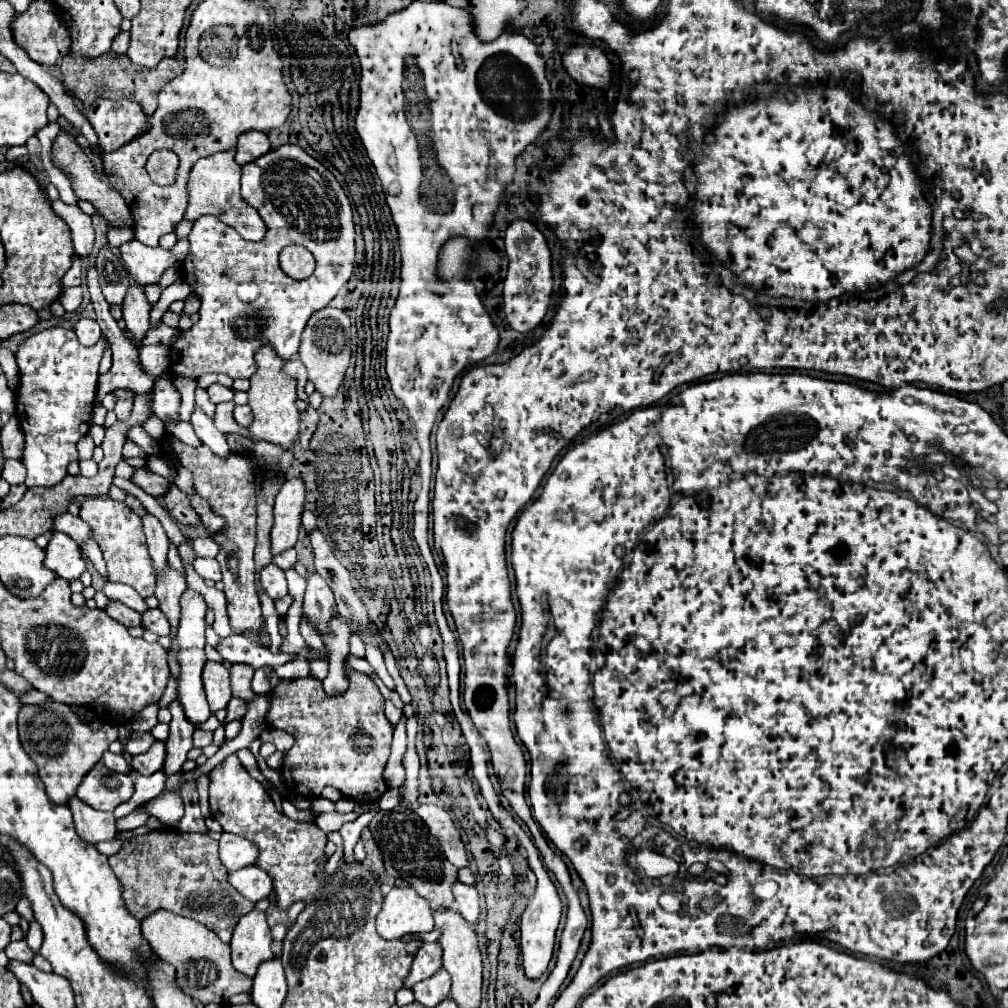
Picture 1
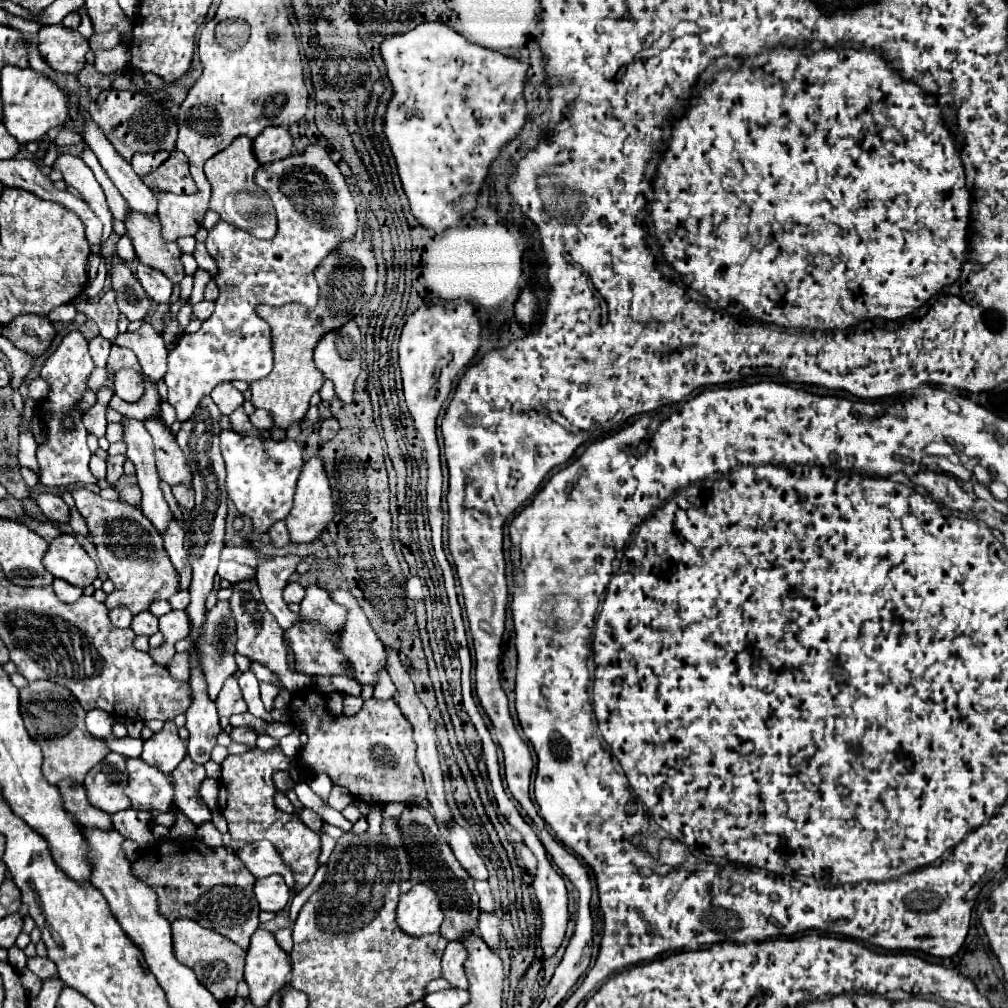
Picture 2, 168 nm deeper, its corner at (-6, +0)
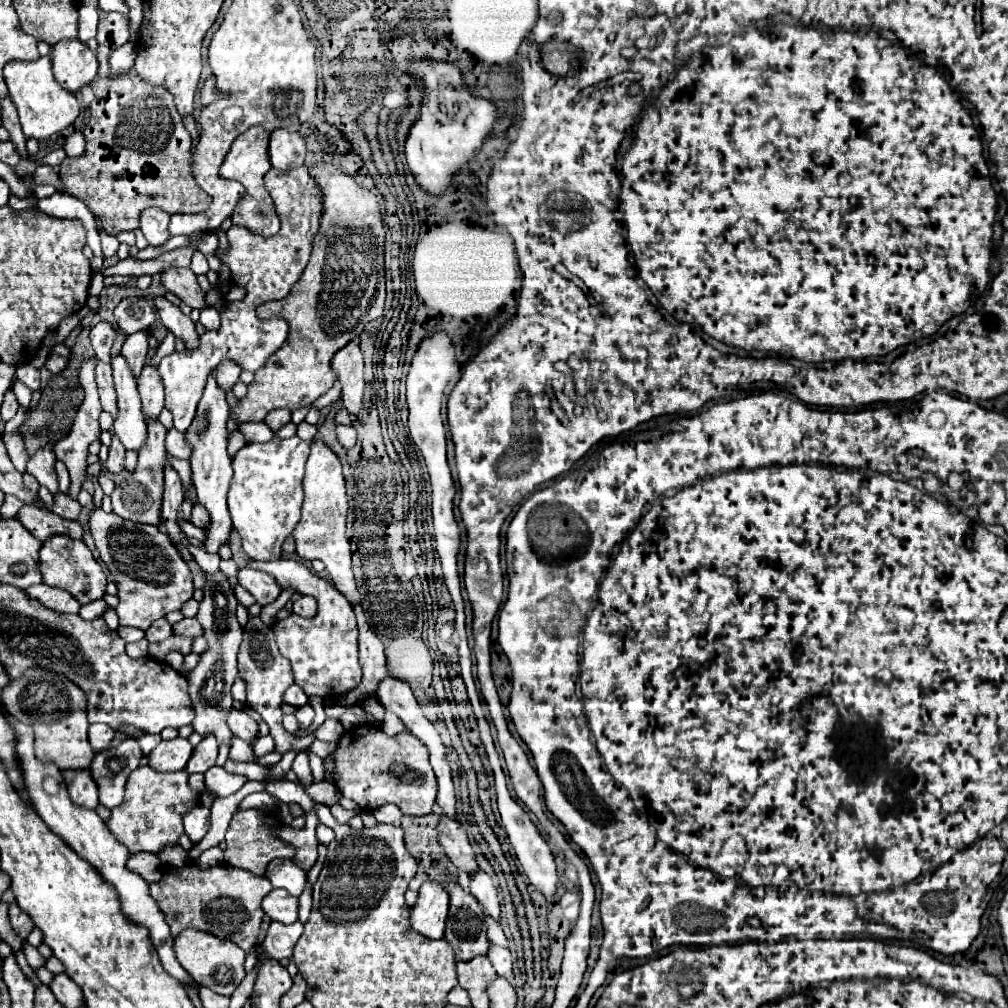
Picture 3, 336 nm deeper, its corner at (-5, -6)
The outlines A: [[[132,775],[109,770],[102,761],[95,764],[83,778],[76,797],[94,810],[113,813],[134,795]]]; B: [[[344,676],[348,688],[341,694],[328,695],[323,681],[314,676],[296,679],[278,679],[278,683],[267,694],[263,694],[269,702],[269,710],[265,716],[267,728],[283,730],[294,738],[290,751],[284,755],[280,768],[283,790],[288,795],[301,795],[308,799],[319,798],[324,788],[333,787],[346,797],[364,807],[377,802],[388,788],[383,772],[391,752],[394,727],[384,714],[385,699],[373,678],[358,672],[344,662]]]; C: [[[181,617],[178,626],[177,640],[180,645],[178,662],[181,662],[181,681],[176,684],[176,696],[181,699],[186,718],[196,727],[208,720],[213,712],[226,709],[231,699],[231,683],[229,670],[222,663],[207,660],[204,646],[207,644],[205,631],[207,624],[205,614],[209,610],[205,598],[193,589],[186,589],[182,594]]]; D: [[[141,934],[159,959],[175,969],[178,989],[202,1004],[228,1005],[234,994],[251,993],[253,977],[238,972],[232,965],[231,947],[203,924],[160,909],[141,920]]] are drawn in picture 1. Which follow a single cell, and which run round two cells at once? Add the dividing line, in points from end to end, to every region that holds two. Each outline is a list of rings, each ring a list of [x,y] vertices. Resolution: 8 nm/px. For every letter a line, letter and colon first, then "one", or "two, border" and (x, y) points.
A: one
B: one
C: two, border (206, 659), (201, 670), (201, 682), (207, 706), (212, 712)
D: one

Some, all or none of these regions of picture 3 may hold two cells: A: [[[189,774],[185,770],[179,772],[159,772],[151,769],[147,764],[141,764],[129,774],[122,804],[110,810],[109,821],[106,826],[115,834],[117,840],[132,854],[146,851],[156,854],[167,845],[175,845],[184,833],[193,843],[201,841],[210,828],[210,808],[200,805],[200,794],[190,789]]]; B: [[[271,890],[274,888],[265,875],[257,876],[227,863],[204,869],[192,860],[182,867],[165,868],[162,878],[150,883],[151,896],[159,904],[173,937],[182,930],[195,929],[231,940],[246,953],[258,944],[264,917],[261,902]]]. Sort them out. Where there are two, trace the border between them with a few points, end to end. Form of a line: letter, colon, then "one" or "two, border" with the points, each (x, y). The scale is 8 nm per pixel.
A: two, border (199, 805), (196, 804), (191, 807), (181, 817), (184, 832)
B: one

